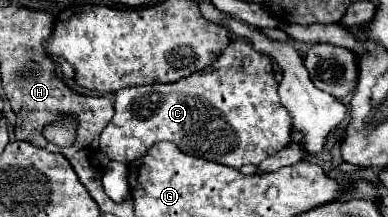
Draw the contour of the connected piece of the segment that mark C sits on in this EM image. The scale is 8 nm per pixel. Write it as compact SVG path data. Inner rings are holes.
M238 37L234 41L230 41L230 45L224 49L224 55L220 55L208 69L202 69L202 71L196 71L180 81L174 81L174 83L152 83L152 85L136 85L136 87L128 87L128 89L120 89L116 93L116 101L114 101L114 117L112 121L108 123L108 127L102 131L100 135L100 149L108 155L108 159L114 159L114 161L122 161L122 163L130 163L138 157L144 155L144 151L160 141L172 141L176 143L184 153L190 153L194 157L202 157L206 161L214 161L214 163L220 163L220 165L228 165L228 167L234 167L234 169L240 169L242 165L258 165L260 161L264 161L266 157L270 157L272 153L278 153L280 149L284 149L288 143L290 143L290 135L292 135L292 127L290 127L290 115L286 113L286 109L282 107L280 103L280 97L278 97L278 81L274 77L274 61L268 57L268 55L262 55L258 53L246 39Z

